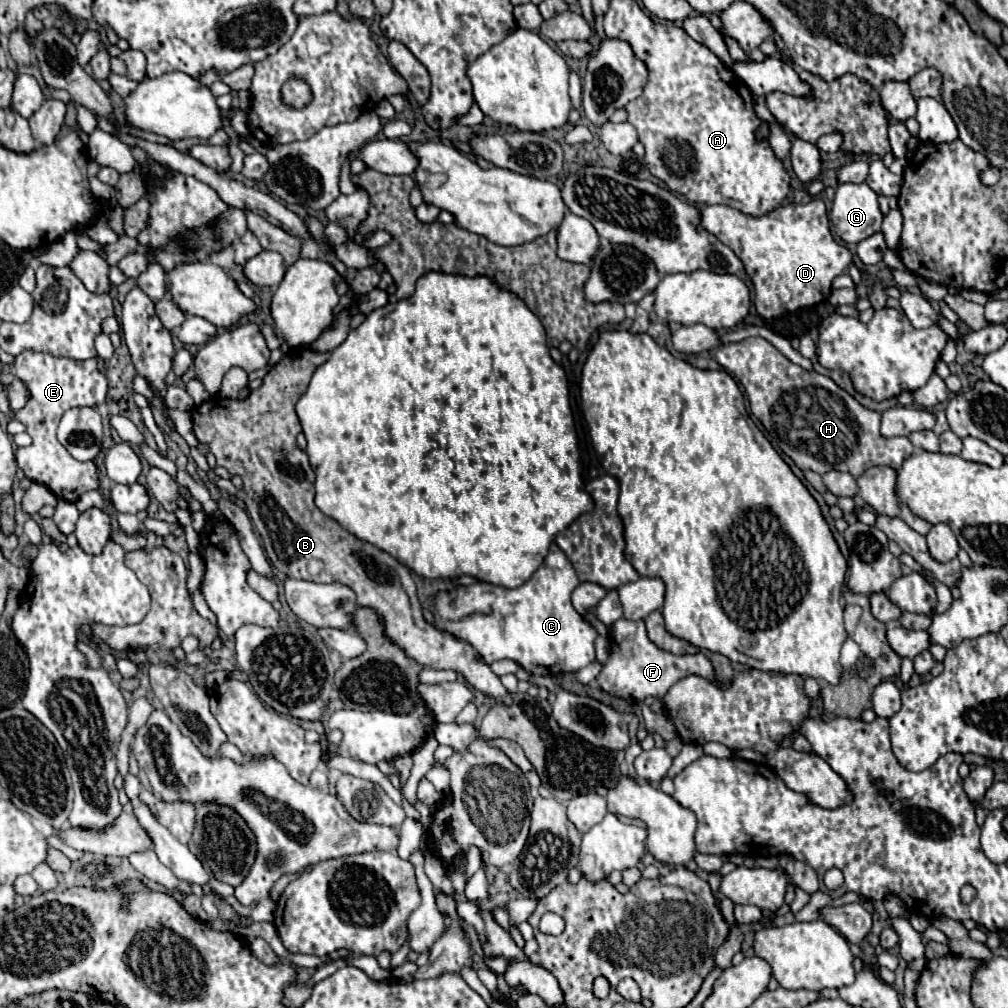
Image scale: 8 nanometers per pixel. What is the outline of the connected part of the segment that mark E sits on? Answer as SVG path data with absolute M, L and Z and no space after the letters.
M25 351L15 357L15 369L17 377L29 385L31 399L23 407L23 411L13 413L21 423L27 425L27 433L33 439L33 445L27 449L17 449L15 457L19 463L19 469L35 483L47 485L59 499L65 501L77 501L83 493L91 489L99 489L97 467L93 461L79 463L75 461L67 449L59 443L55 437L55 431L59 425L59 419L63 413L77 405L87 405L87 379L103 379L103 401L107 395L107 379L99 373L95 359L89 361L71 361L71 359L57 359L49 353L35 353Z

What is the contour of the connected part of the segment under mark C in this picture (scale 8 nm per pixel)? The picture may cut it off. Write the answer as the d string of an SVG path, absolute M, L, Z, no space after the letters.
M551 543L549 553L533 577L517 589L491 583L459 585L435 595L435 625L453 637L467 641L487 663L511 659L533 675L573 673L595 661L593 641L597 631L573 609L571 593L579 585L565 553Z

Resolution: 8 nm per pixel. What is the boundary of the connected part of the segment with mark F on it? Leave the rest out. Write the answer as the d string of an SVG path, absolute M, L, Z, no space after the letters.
M619 619L609 627L611 633L611 651L607 661L603 663L601 673L597 675L597 685L613 697L621 697L625 701L645 701L645 697L663 697L671 685L679 679L695 673L707 677L715 683L713 665L705 655L673 655L661 651L653 645L645 633L643 621L627 621Z

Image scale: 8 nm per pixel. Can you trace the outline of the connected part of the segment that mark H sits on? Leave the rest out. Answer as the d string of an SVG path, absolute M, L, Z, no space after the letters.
M761 337L721 345L709 353L729 375L741 381L751 403L751 413L801 471L811 469L823 475L837 469L859 477L871 465L889 465L899 469L901 463L915 451L907 437L881 437L881 415L877 411L869 411L859 405L829 377L793 365Z

